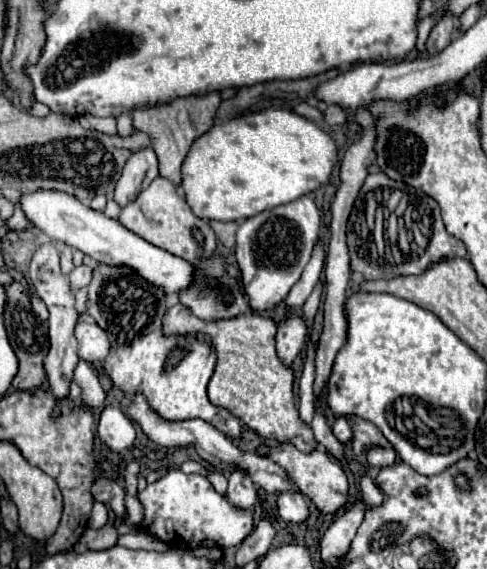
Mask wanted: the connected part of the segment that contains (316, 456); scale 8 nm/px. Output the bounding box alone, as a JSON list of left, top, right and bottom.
[259,442,349,514]

